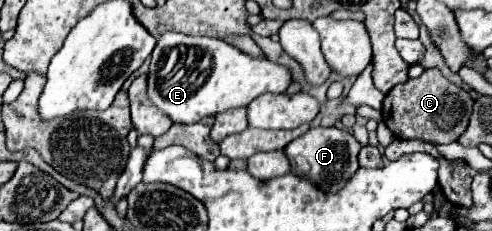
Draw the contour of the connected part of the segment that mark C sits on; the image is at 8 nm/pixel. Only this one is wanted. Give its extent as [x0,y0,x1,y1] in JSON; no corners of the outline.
[382,68,474,144]

